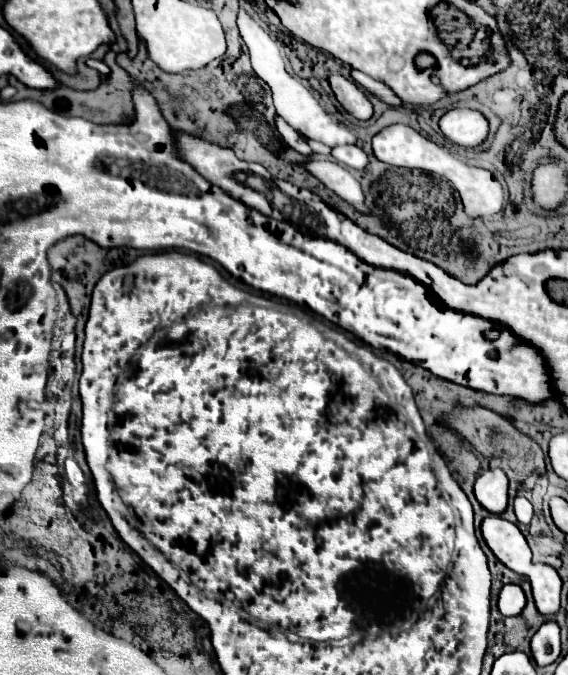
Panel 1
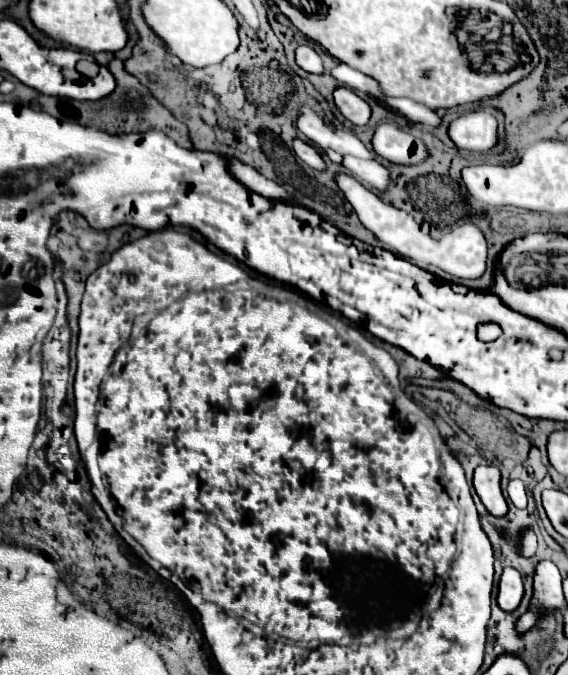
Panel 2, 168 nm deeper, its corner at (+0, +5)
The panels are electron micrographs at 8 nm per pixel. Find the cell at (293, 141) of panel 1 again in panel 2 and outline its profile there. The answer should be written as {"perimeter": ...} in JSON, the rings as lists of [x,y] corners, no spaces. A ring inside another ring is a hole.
{"perimeter":[[[294,139],[294,153],[296,153],[306,165],[310,165],[312,169],[316,169],[316,171],[326,171],[326,163],[324,163],[324,159],[320,157],[320,153],[318,153],[312,145],[308,145],[306,141]]]}

